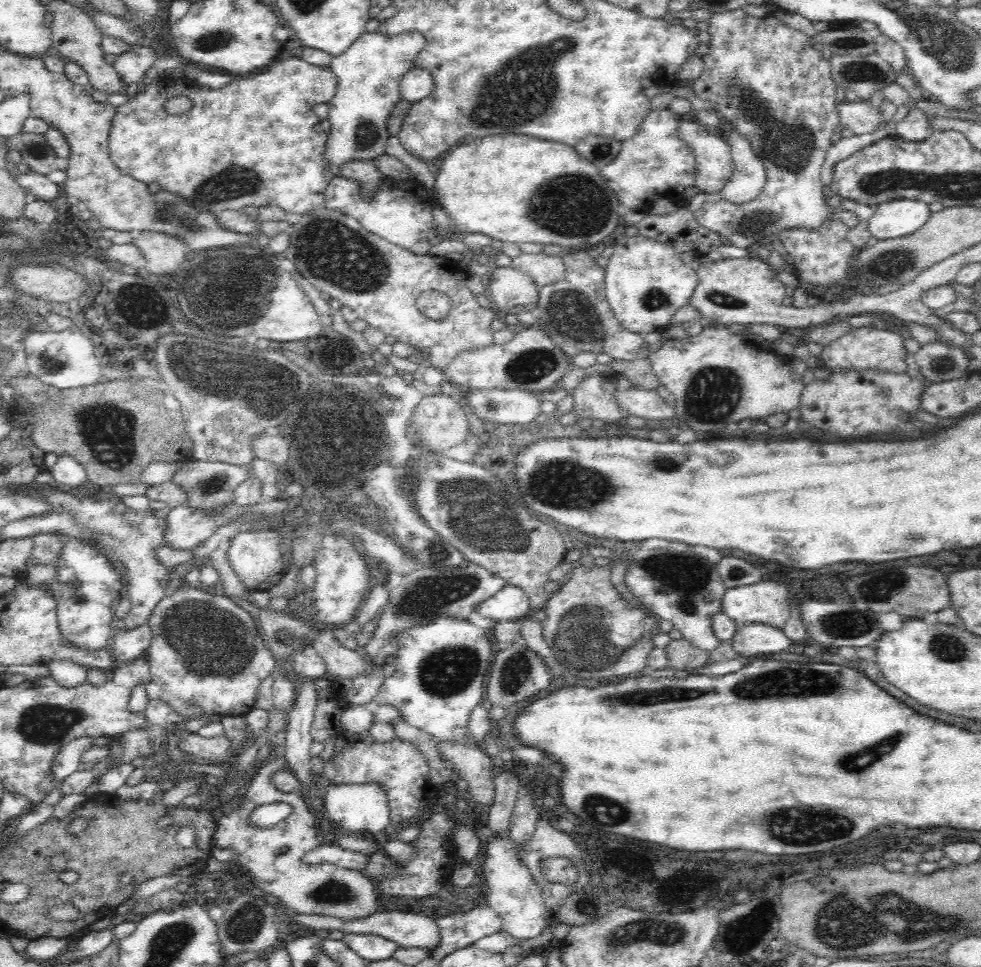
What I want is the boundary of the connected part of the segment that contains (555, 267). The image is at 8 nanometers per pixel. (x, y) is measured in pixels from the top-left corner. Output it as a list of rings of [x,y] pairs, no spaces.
[[[520,254],[511,258],[510,266],[528,274],[538,290],[548,284],[556,284],[556,281],[562,280],[565,275],[563,258],[560,256]]]

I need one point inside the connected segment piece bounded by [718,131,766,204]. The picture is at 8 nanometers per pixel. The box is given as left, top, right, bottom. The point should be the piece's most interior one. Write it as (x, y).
(747, 180)

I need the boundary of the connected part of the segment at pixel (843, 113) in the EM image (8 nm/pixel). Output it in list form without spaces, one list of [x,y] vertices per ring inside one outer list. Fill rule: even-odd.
[[[854,98],[843,99],[836,103],[840,129],[850,130],[852,134],[860,136],[874,132],[885,124],[880,110],[871,107],[868,100]]]

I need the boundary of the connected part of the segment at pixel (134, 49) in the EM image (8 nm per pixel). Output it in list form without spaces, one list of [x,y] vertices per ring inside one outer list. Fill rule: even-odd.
[[[128,44],[128,50],[117,56],[111,65],[127,85],[136,87],[138,80],[156,62],[156,52],[147,44]]]

